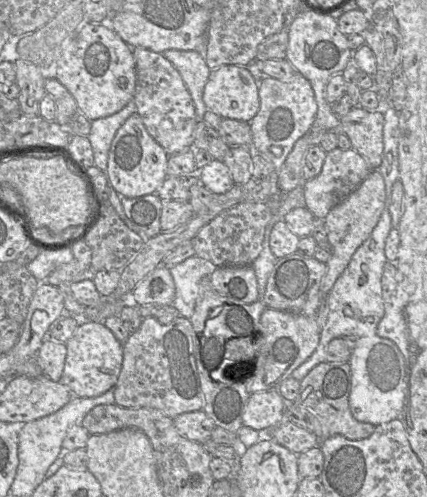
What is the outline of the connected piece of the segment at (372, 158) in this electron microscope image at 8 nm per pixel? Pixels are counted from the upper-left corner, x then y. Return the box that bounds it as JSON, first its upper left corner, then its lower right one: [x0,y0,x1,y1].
[340,105,384,170]

